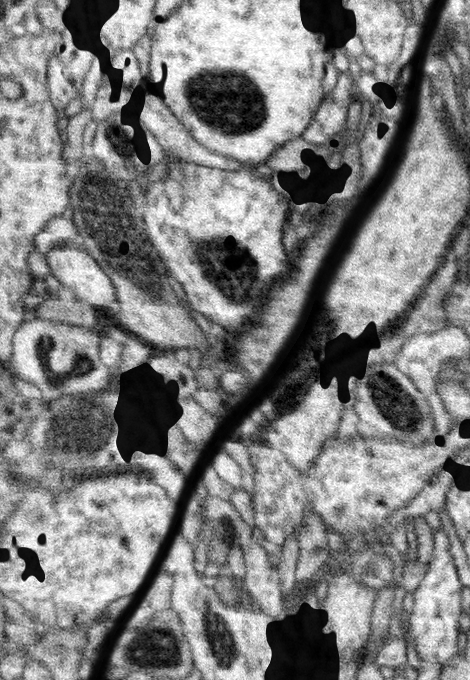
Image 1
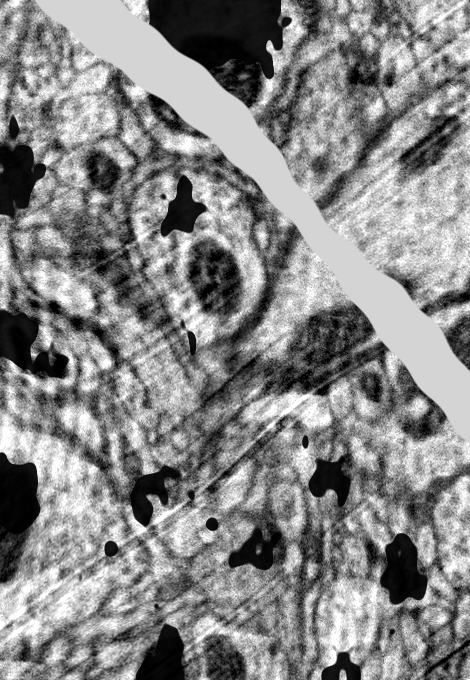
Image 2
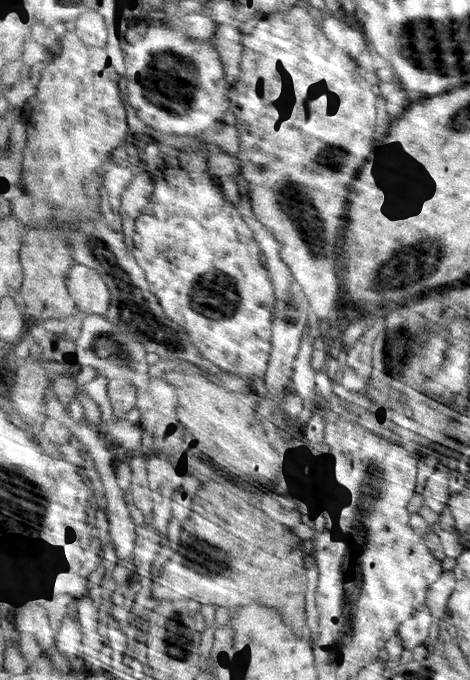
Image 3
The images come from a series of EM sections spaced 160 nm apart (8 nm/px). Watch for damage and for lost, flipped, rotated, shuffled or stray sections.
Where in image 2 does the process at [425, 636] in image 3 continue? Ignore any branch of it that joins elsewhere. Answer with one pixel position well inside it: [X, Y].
[393, 664]

